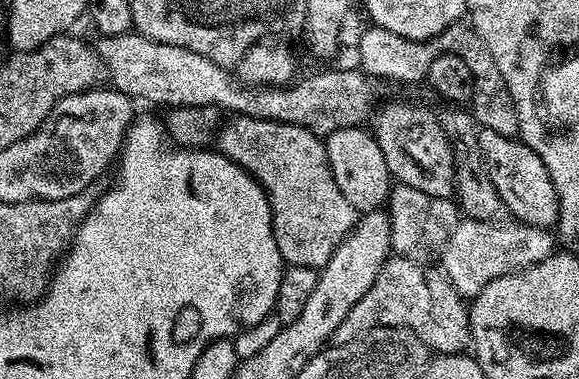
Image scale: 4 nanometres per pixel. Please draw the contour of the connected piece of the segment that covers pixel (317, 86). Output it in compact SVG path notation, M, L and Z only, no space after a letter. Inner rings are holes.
M135 31L119 33L113 37L101 36L99 40L98 52L103 68L107 72L108 69L112 72L111 88L133 99L141 97L144 101L153 101L156 105L168 105L167 107L210 105L226 111L230 109L230 113L234 115L301 125L317 135L327 135L339 129L354 129L363 126L364 120L367 117L369 120L374 113L373 82L356 67L328 69L325 73L316 73L313 77L306 78L305 81L297 80L283 87L249 87L237 80L225 66L210 63L210 59L194 51L186 51L186 47L174 47L170 43L152 41L149 37L144 37Z

